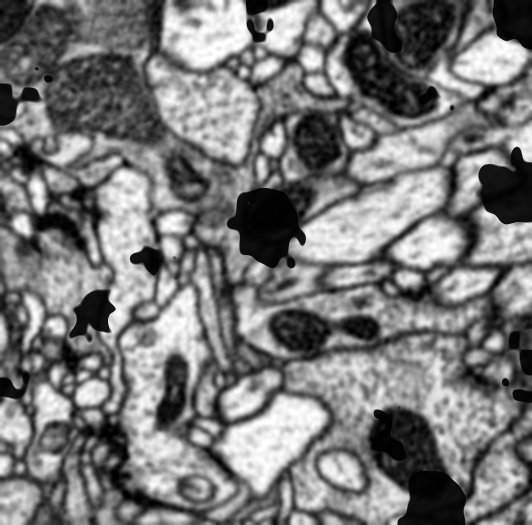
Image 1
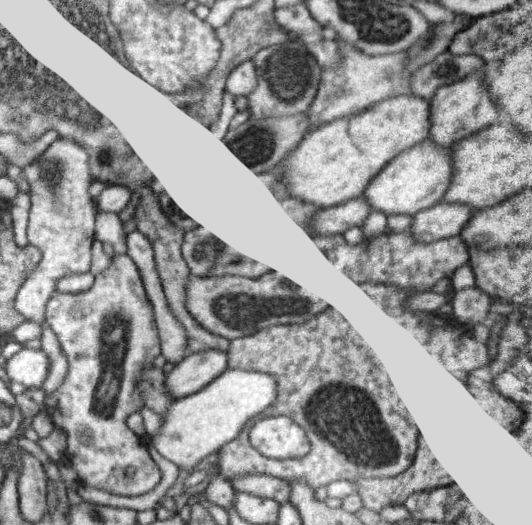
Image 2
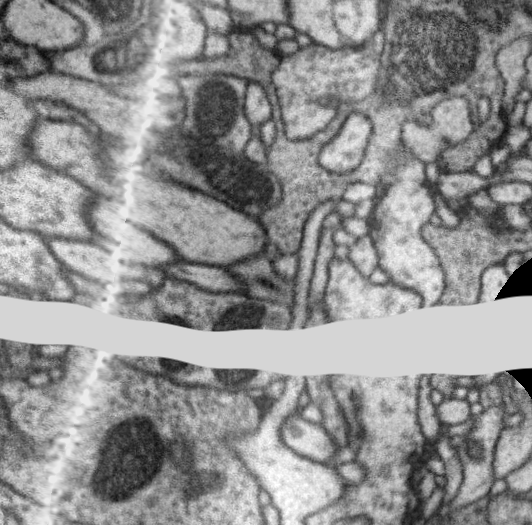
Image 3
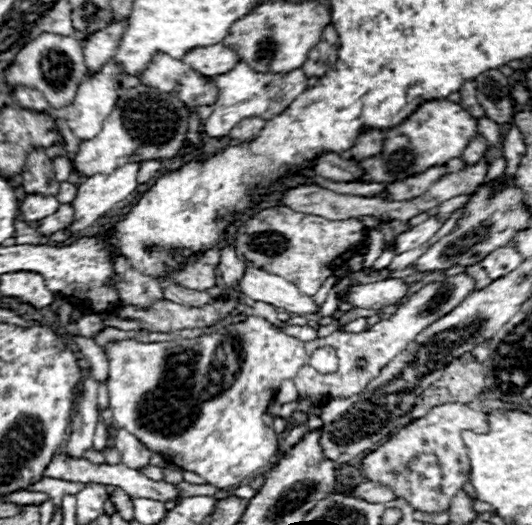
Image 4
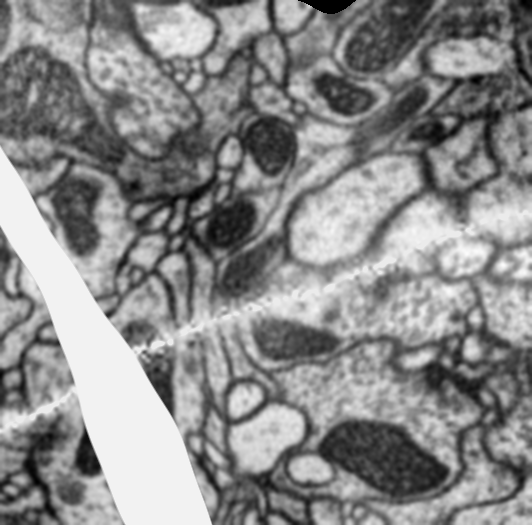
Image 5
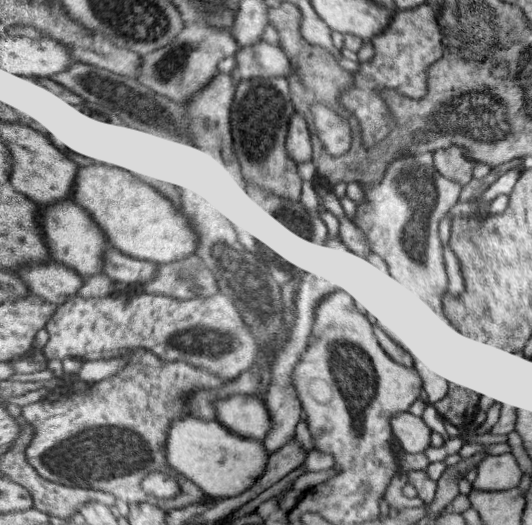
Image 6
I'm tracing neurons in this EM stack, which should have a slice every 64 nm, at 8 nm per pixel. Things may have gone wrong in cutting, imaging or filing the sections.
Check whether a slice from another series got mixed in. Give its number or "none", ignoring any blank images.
4

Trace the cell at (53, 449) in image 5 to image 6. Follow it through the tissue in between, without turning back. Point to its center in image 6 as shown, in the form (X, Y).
(349, 390)

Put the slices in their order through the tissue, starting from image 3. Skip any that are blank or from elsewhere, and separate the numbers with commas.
3, 1, 2, 5, 6

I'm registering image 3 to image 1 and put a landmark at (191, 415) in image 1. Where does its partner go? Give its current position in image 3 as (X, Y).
(345, 451)

